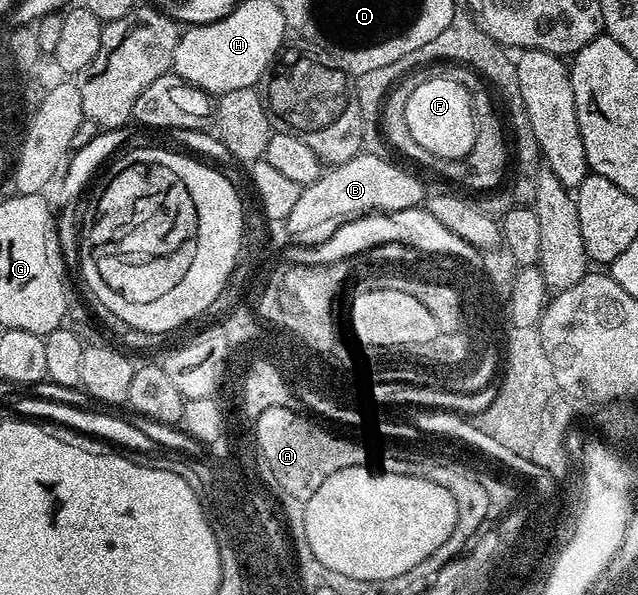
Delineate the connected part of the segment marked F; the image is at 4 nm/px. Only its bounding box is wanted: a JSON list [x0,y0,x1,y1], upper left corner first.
[406,78,477,160]

